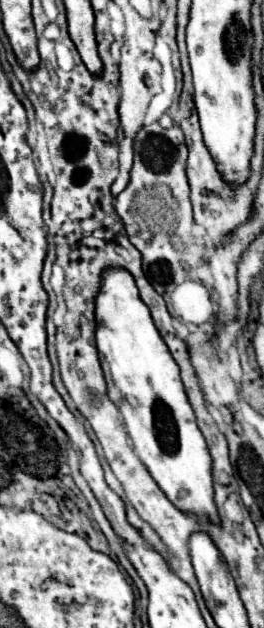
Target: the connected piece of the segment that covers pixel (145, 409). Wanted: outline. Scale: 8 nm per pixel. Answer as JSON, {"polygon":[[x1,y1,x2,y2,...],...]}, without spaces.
{"polygon":[[111,268,103,272,95,318,95,338,109,398,125,418,135,454,175,508,189,516,207,516,207,520,219,524,209,448,185,396,179,366,159,336,149,308,139,298,133,276,127,270]]}

